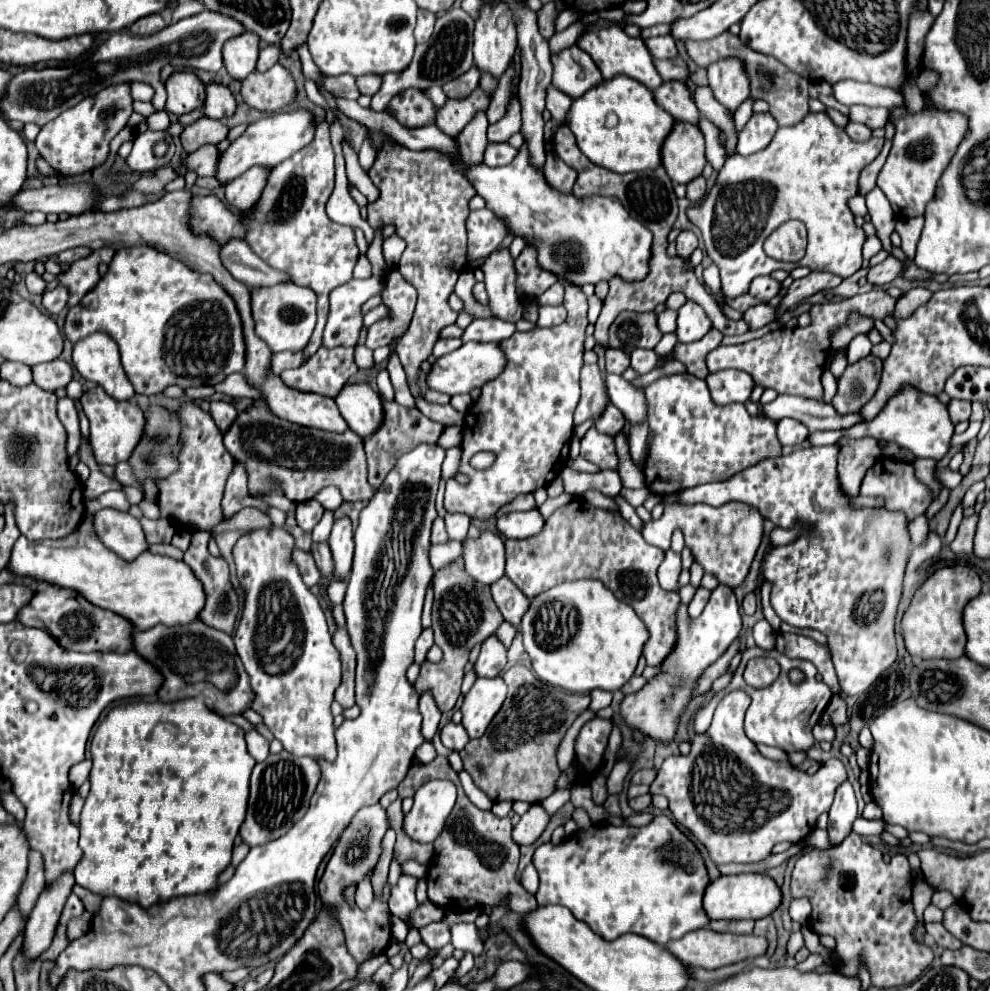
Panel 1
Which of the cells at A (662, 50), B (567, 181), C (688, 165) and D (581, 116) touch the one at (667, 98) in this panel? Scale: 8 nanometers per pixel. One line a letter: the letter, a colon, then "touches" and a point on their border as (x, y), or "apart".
A: apart
B: apart
C: touches (687, 121)
D: touches (662, 107)

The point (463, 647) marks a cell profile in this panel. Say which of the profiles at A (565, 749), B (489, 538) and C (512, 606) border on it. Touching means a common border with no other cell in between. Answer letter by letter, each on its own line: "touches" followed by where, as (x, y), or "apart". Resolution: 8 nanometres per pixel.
A: apart
B: touches (470, 575)
C: touches (495, 604)

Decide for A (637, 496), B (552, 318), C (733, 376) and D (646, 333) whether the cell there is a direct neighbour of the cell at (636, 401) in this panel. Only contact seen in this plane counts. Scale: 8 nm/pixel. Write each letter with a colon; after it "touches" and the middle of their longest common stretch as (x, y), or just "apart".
A: apart
B: apart
C: apart
D: apart

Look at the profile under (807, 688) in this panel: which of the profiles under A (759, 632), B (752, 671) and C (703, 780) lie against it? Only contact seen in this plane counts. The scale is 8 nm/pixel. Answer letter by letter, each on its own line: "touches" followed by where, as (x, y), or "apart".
A: touches (762, 648)
B: touches (757, 657)
C: touches (743, 717)

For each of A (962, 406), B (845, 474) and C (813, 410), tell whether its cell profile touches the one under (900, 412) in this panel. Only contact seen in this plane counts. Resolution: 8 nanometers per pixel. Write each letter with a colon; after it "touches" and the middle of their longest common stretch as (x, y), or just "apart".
A: touches (949, 415)
B: touches (857, 436)
C: touches (836, 430)

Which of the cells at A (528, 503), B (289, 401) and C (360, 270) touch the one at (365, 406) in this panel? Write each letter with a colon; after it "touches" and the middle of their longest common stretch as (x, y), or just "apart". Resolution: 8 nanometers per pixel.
A: apart
B: touches (341, 415)
C: apart

